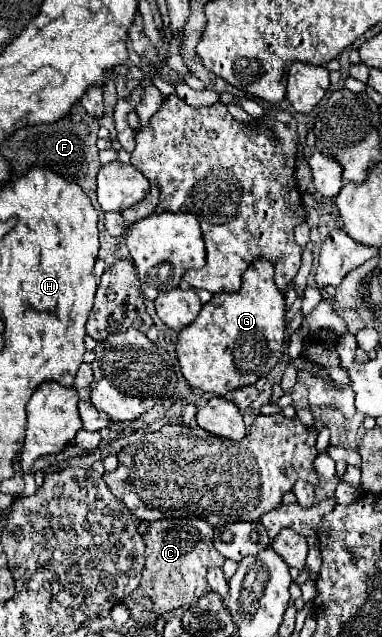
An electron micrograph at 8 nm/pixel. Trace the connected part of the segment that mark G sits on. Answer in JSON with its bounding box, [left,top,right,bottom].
[176,259,286,397]

